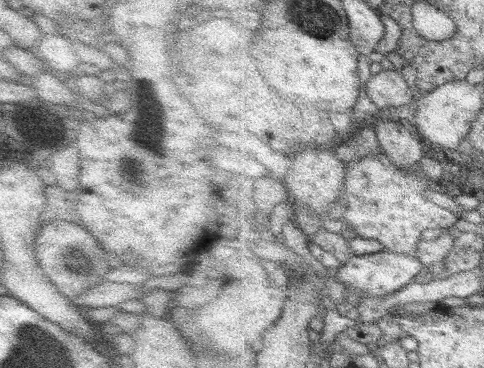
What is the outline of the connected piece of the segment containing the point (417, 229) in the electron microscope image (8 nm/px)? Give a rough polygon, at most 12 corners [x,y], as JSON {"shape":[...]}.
{"shape":[[385,152],[348,164],[340,205],[357,236],[418,257],[460,215]]}

